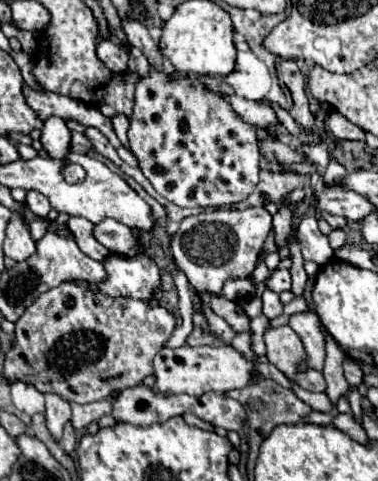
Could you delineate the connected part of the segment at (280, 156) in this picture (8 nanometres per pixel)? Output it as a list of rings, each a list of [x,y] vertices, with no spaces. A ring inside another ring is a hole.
[[[273,140],[273,142],[261,142],[261,154],[265,154],[269,160],[275,160],[275,162],[299,162],[301,158],[305,158],[305,154],[301,152],[295,152],[291,146],[279,142],[279,140]]]

